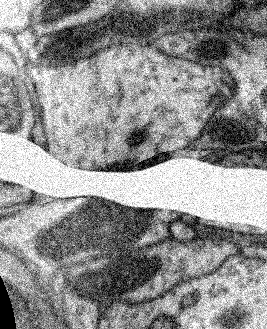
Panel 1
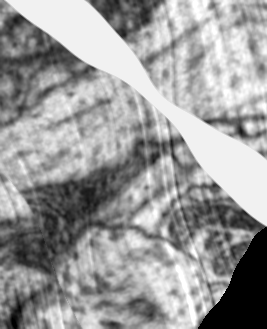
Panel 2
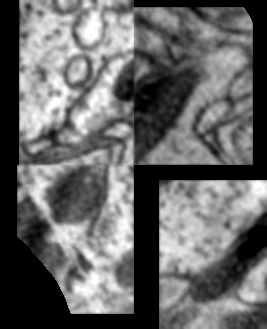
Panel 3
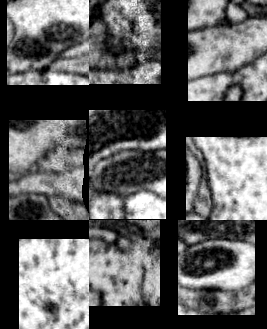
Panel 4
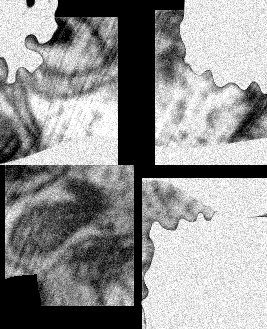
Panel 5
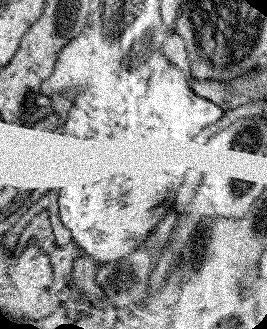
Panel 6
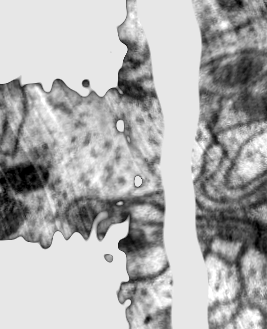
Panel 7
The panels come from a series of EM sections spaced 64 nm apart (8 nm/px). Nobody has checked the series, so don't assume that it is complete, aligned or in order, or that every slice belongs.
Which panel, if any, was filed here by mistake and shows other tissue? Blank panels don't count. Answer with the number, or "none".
2

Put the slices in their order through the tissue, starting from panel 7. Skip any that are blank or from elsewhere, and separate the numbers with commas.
7, 6, 5, 4, 1, 3

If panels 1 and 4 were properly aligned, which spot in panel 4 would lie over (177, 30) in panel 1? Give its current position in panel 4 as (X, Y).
(80, 47)

